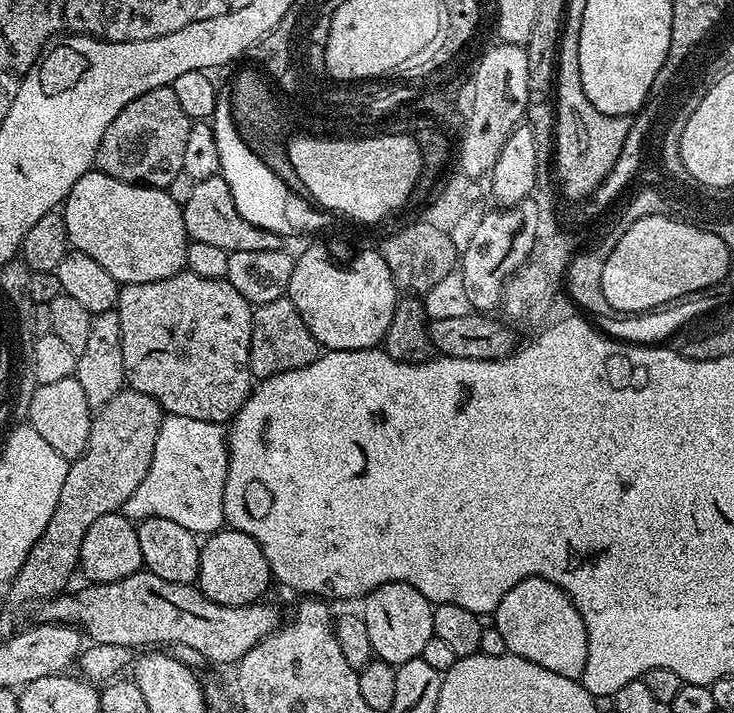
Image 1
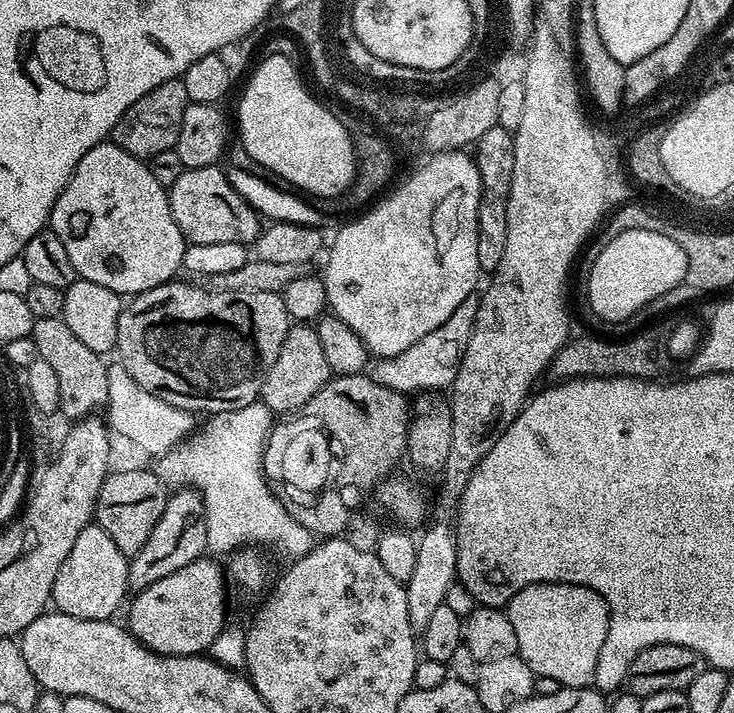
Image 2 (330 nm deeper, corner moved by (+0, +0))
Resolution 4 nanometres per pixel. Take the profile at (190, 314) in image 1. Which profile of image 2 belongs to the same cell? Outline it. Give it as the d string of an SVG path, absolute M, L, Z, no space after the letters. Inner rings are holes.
M176 283L139 292L121 307L115 347L115 351L120 352L118 360L142 389L186 412L215 414L257 403L264 376L270 366L274 366L290 327L283 295L279 292L210 292L203 286L195 288L192 284Z

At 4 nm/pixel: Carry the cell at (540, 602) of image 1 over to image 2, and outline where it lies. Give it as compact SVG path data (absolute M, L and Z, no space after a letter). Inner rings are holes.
M570 583L531 584L511 599L506 605L506 613L516 634L517 655L524 659L537 677L554 680L554 683L566 688L585 688L595 681L598 654L609 633L609 610L597 591Z

